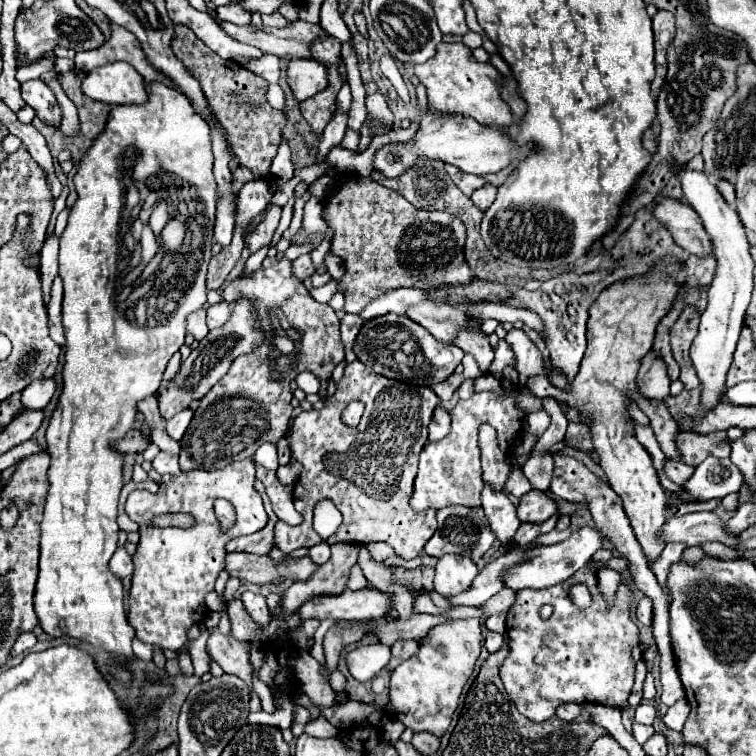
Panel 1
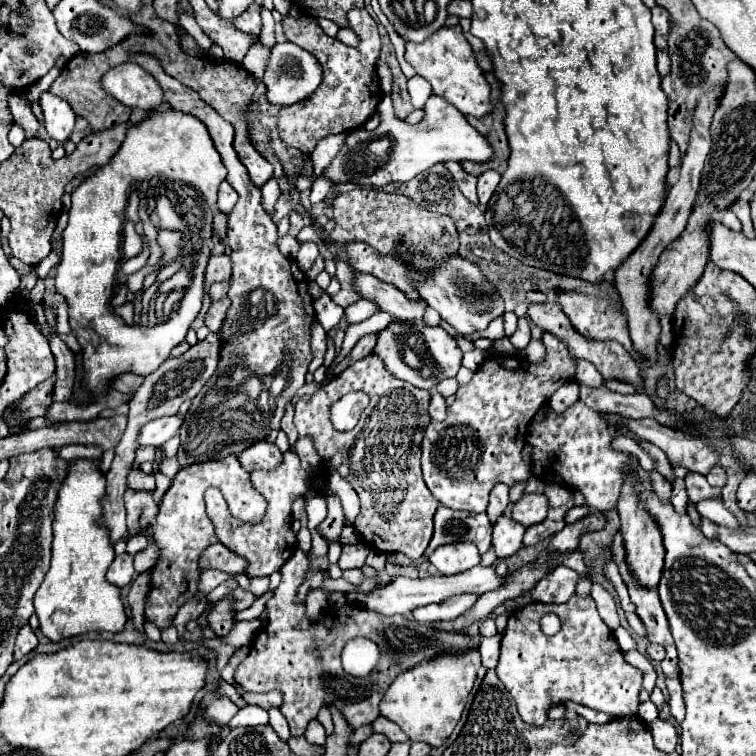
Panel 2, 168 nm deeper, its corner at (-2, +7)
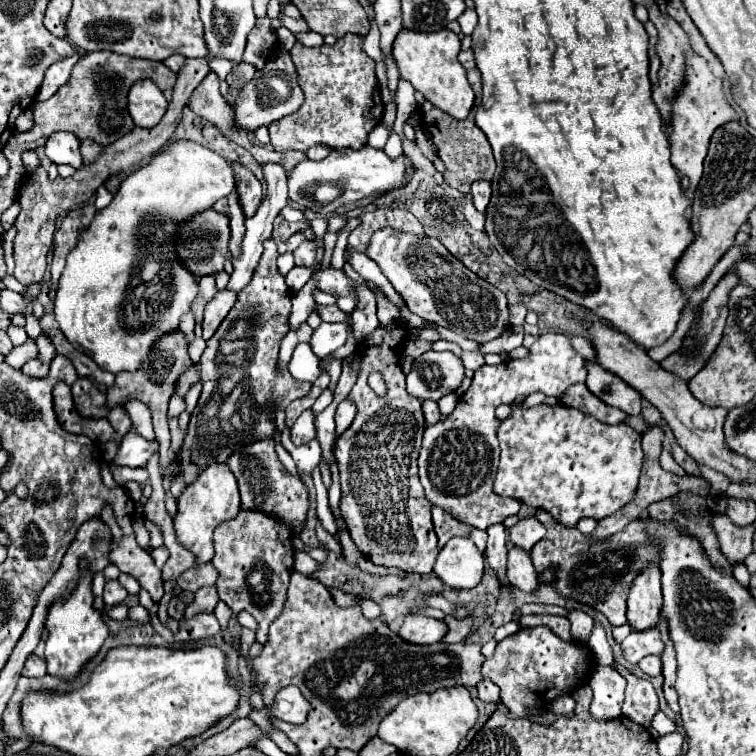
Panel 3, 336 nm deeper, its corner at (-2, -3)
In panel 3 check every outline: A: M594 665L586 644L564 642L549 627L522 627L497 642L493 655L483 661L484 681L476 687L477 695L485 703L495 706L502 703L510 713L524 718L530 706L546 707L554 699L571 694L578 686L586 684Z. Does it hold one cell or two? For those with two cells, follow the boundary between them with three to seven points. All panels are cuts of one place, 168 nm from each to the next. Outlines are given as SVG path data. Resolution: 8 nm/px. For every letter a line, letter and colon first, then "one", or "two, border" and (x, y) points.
A: two, border (484, 678), (488, 678), (499, 689), (499, 696), (502, 702)

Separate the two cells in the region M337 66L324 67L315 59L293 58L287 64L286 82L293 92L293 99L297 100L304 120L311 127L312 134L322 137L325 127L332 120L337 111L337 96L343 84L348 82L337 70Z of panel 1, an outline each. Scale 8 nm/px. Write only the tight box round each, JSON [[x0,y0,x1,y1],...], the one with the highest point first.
[[286,58,327,103],[299,66,348,137]]

